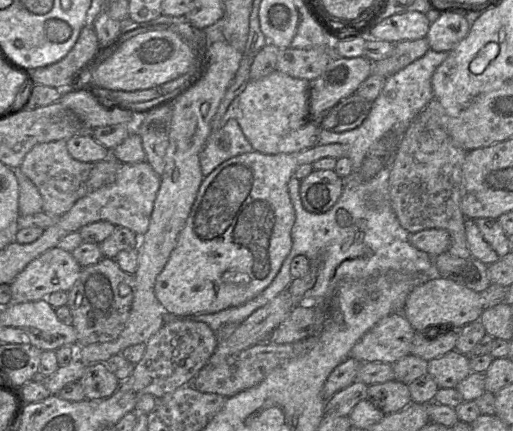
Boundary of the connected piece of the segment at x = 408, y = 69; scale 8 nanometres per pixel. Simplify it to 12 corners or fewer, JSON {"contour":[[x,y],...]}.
{"contour":[[431,48],[385,80],[358,127],[321,129],[343,144],[352,171],[386,133],[403,134],[434,98],[449,52]]}

